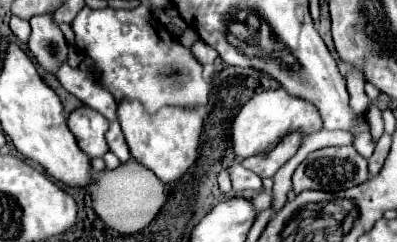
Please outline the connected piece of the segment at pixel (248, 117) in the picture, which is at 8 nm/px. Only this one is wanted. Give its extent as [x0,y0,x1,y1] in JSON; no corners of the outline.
[230,89,322,159]

